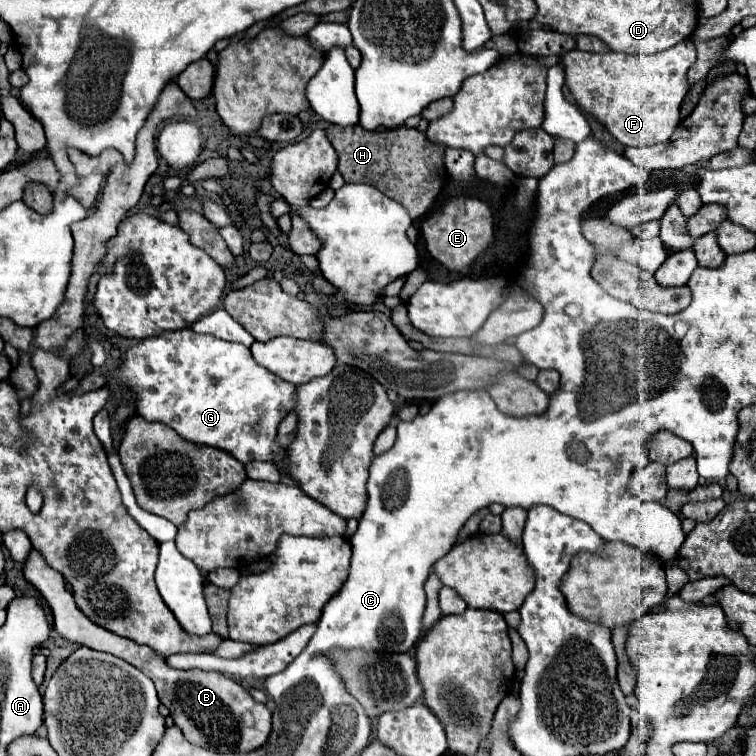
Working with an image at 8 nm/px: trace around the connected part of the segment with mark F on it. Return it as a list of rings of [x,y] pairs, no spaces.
[[[683,40],[675,46],[671,46],[665,52],[657,52],[651,56],[641,56],[641,54],[623,54],[623,52],[605,52],[605,54],[591,54],[583,50],[571,50],[561,54],[561,62],[565,66],[565,84],[575,96],[575,102],[595,116],[607,130],[609,134],[619,140],[623,146],[653,146],[667,142],[675,128],[681,122],[679,108],[681,102],[689,90],[687,84],[687,70],[691,64],[697,60],[697,50],[695,44],[689,40]]]

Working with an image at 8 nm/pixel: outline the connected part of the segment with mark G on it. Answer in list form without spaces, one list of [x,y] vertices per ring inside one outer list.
[[[191,328],[165,332],[157,338],[147,338],[141,344],[133,346],[121,366],[115,370],[115,376],[123,380],[137,398],[137,414],[151,422],[163,422],[171,426],[183,440],[193,444],[205,444],[221,448],[235,456],[241,464],[261,460],[277,462],[281,472],[285,470],[287,450],[279,448],[275,442],[277,426],[295,406],[295,388],[293,384],[281,380],[273,372],[259,366],[251,350],[243,344],[225,342],[215,336],[197,334]]]

